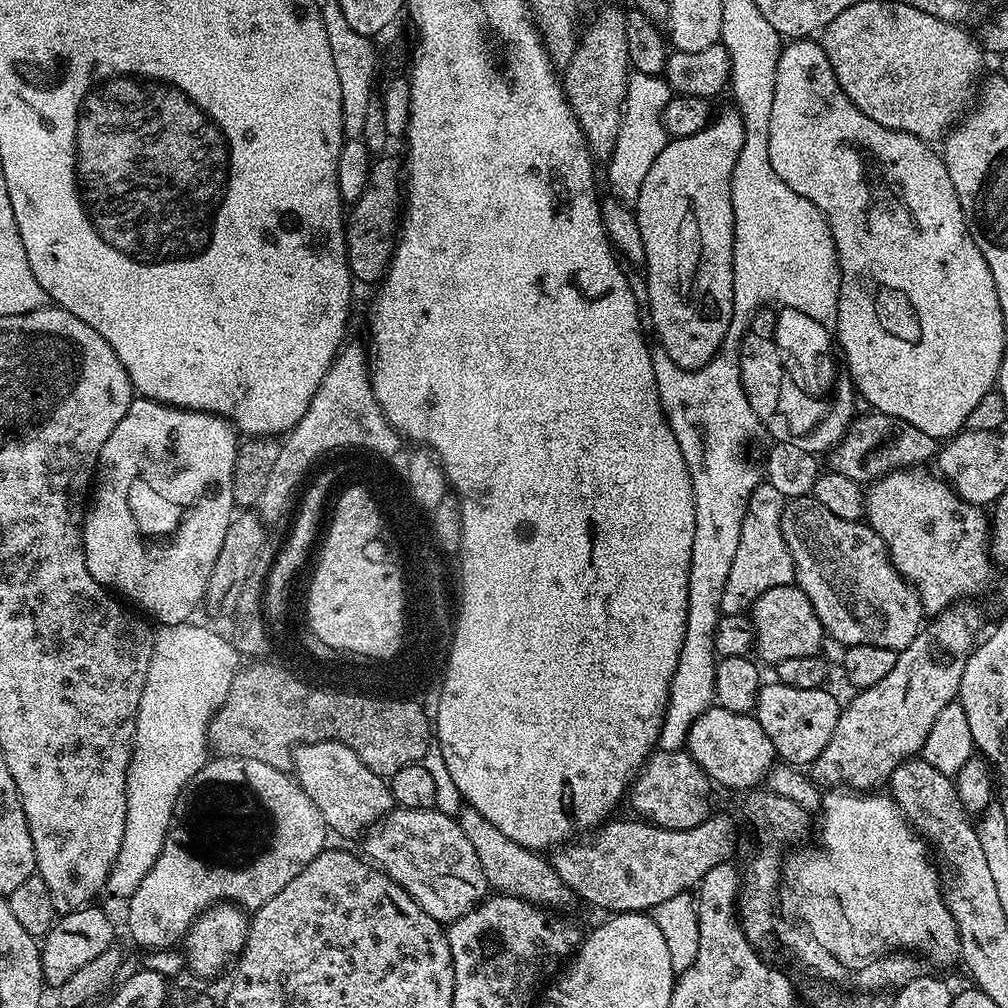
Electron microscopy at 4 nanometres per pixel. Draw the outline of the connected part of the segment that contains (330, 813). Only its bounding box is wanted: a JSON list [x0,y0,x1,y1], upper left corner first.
[290,740,394,837]

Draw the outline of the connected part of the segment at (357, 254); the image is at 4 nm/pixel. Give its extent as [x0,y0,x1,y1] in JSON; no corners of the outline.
[344,154,402,285]

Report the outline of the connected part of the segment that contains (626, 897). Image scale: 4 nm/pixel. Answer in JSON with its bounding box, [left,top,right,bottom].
[550,815,736,914]

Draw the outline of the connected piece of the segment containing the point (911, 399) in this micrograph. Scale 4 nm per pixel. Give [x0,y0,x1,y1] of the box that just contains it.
[770,38,1006,442]

